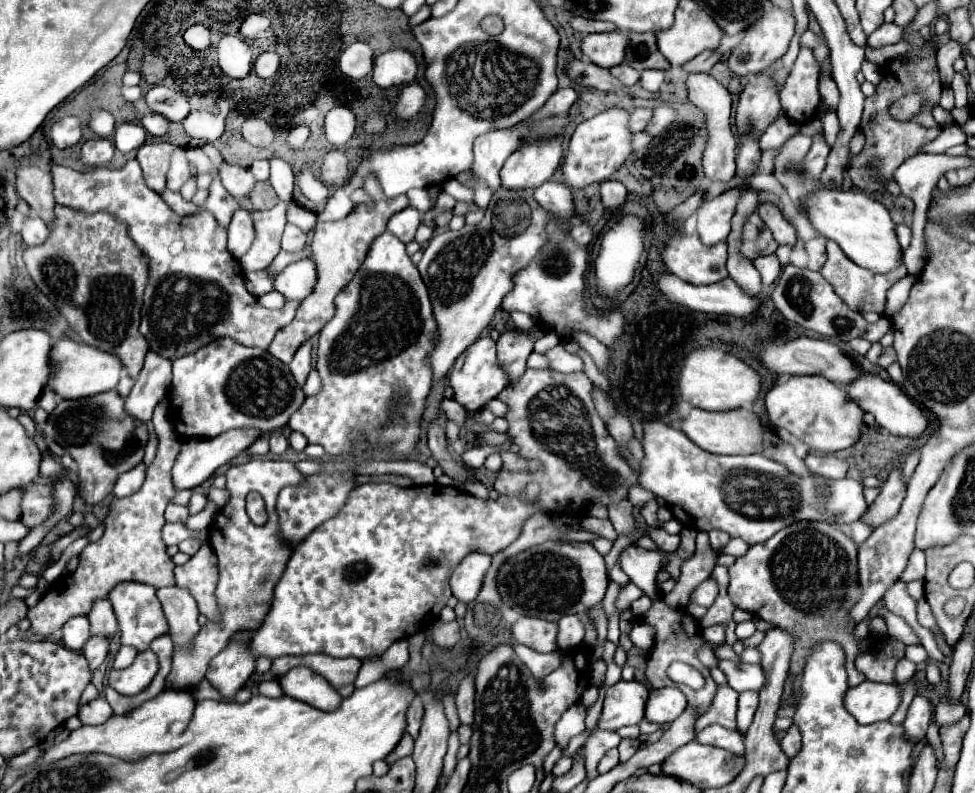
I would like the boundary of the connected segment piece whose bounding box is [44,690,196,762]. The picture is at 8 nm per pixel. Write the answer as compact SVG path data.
M162 690L150 702L144 702L142 706L130 710L130 714L110 716L104 724L98 724L98 726L80 726L64 742L54 744L50 750L46 750L44 758L48 762L54 762L54 760L60 760L72 754L104 752L116 758L138 760L154 752L176 750L180 746L182 734L192 722L194 706L196 706L196 700L190 690Z

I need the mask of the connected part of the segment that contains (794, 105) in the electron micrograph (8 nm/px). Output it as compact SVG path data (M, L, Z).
M800 46L800 54L786 78L786 84L780 92L782 110L794 122L806 122L812 114L818 114L820 92L818 92L820 64L814 60L808 46Z

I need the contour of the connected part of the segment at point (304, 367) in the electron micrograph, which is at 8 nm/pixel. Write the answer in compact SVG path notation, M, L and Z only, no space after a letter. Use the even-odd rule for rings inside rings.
M304 342L296 350L296 354L294 354L292 362L290 362L290 370L292 370L294 380L302 386L306 376L308 376L308 372L310 372L310 342Z

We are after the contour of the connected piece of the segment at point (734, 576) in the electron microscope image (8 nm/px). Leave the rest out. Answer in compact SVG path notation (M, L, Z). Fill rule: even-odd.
M794 522L770 540L754 544L744 556L730 566L728 596L736 608L772 622L778 628L792 628L798 634L790 670L800 674L808 656L806 646L818 642L838 642L846 652L848 686L858 686L866 678L854 668L854 658L860 654L858 640L850 634L854 626L846 624L846 612L860 596L856 542L844 532L838 532L830 522Z

